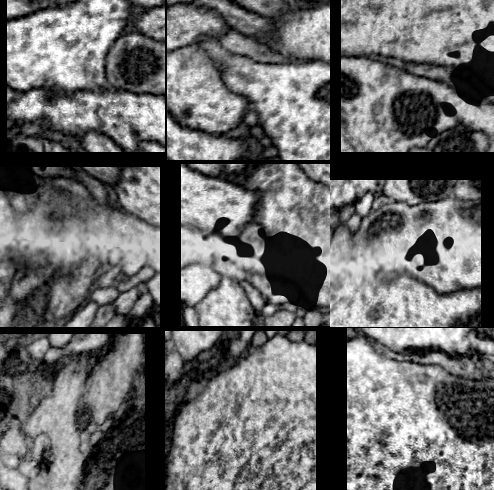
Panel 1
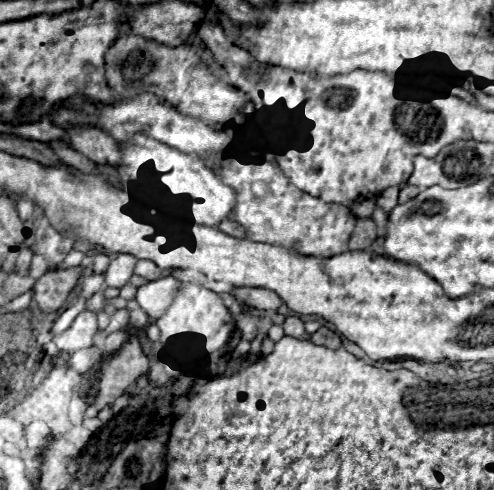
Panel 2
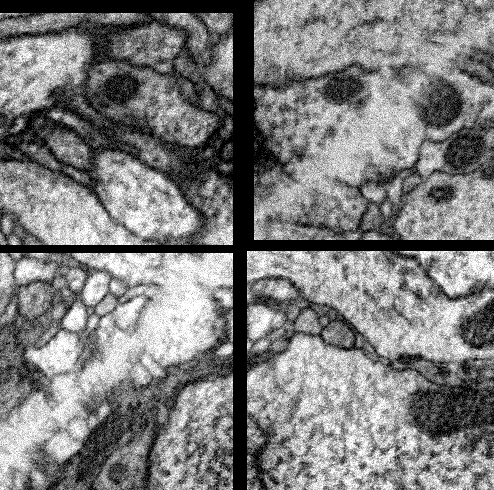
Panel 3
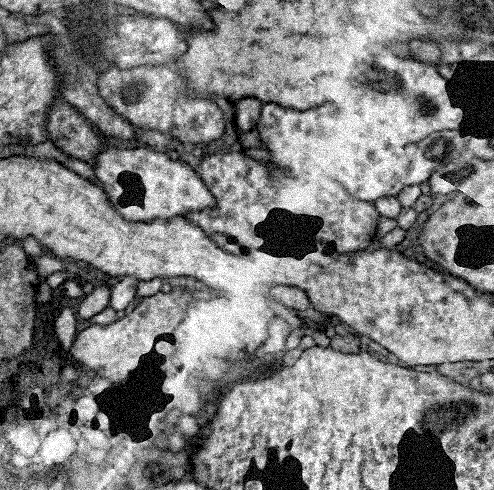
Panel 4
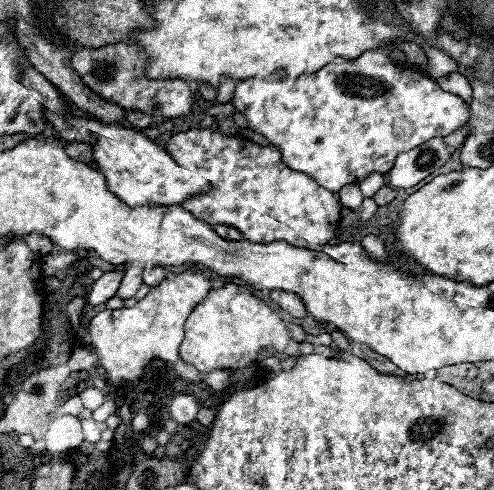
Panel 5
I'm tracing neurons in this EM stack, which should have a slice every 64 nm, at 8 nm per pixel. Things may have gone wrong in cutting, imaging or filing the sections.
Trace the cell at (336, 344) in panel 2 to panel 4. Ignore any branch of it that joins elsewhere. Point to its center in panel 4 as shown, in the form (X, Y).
(348, 345)

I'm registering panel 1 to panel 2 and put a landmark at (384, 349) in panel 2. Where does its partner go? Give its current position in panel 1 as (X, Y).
(410, 342)

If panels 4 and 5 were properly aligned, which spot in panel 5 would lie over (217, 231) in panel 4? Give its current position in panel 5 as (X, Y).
(224, 221)

